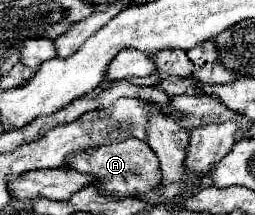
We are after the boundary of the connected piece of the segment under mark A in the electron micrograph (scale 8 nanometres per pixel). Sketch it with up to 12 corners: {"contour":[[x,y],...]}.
{"contour":[[128,138],[68,156],[98,192],[136,196],[160,184],[144,140]]}

